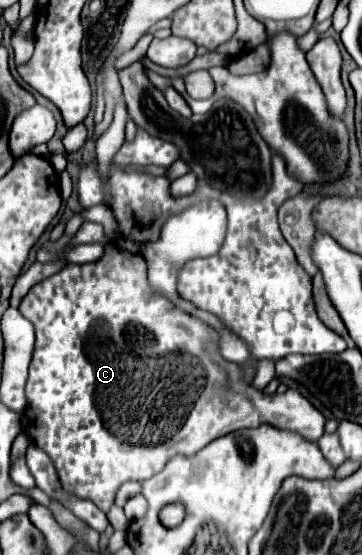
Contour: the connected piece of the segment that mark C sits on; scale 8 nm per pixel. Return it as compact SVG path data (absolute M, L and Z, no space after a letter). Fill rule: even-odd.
M108 246L104 256L98 262L82 264L82 266L76 266L76 264L64 266L58 274L42 280L30 288L30 292L20 302L20 312L36 328L36 344L34 344L30 374L28 374L28 382L26 382L26 402L28 404L22 414L22 432L26 436L30 436L32 442L50 456L64 492L80 498L80 500L92 500L104 512L108 512L108 508L114 504L114 494L120 488L120 484L124 484L126 480L138 480L138 482L148 480L150 476L158 474L164 468L164 464L166 464L166 460L170 460L170 456L194 454L194 452L202 450L206 444L210 444L212 440L226 436L234 430L258 428L260 424L270 424L274 428L298 432L304 440L310 440L310 442L316 442L324 434L324 416L304 396L300 396L300 392L286 390L284 394L262 396L252 386L244 384L242 380L238 380L238 378L234 380L234 376L228 376L226 372L240 372L240 368L236 364L230 364L220 358L218 334L210 326L206 326L200 320L188 316L186 312L174 308L168 300L162 300L162 296L154 296L154 292L150 292L150 288L146 288L146 262L142 260L142 256Z

